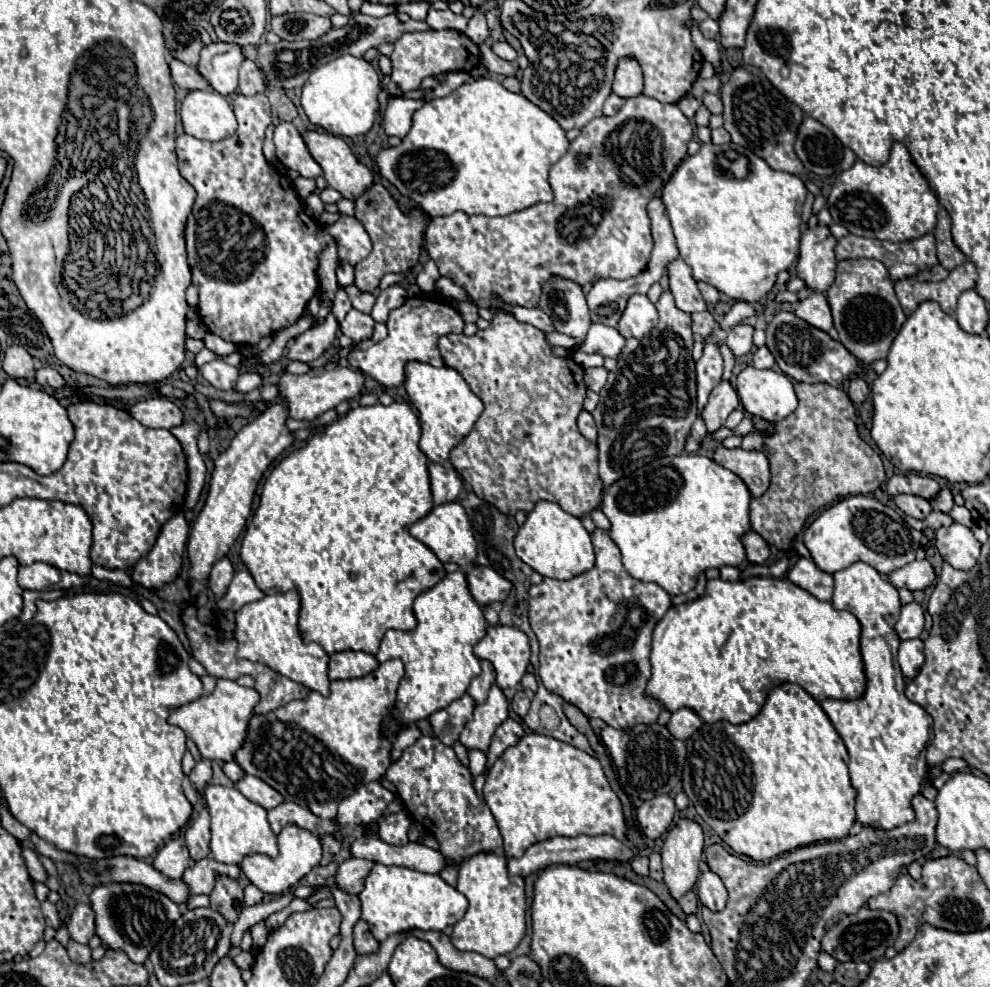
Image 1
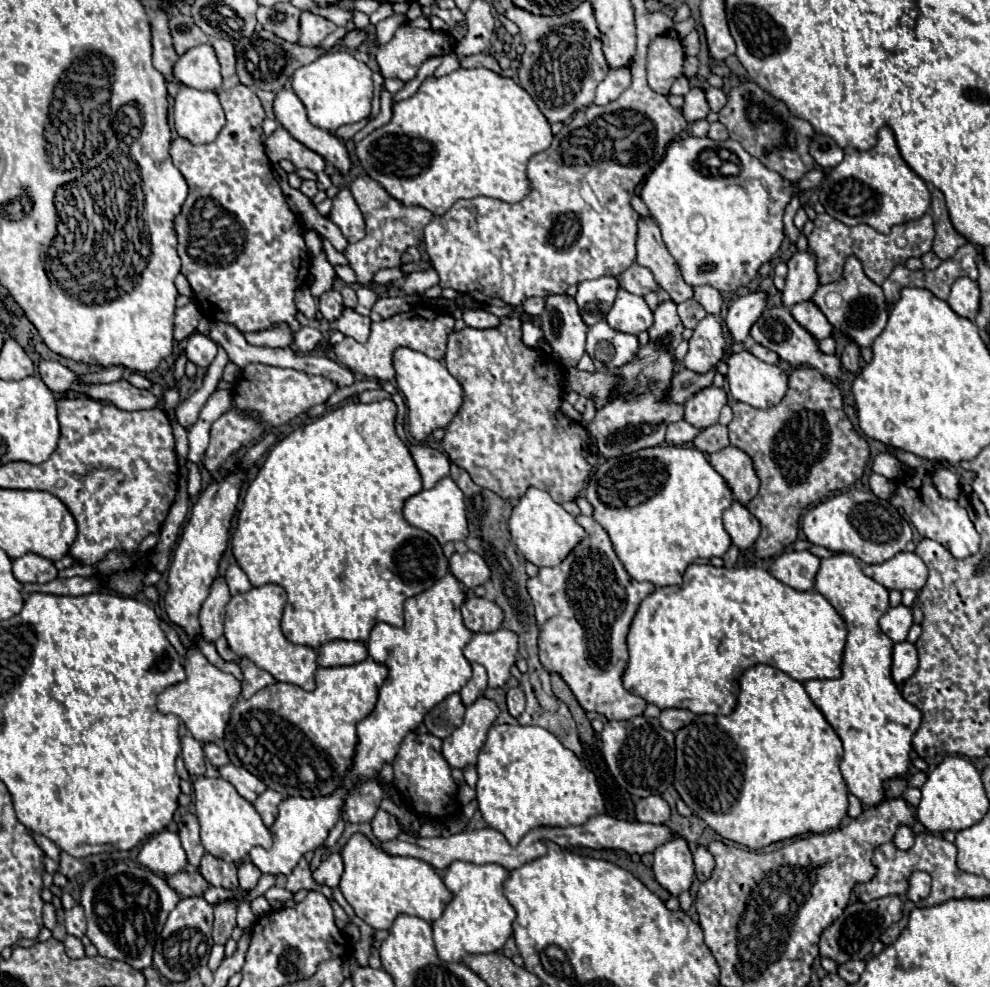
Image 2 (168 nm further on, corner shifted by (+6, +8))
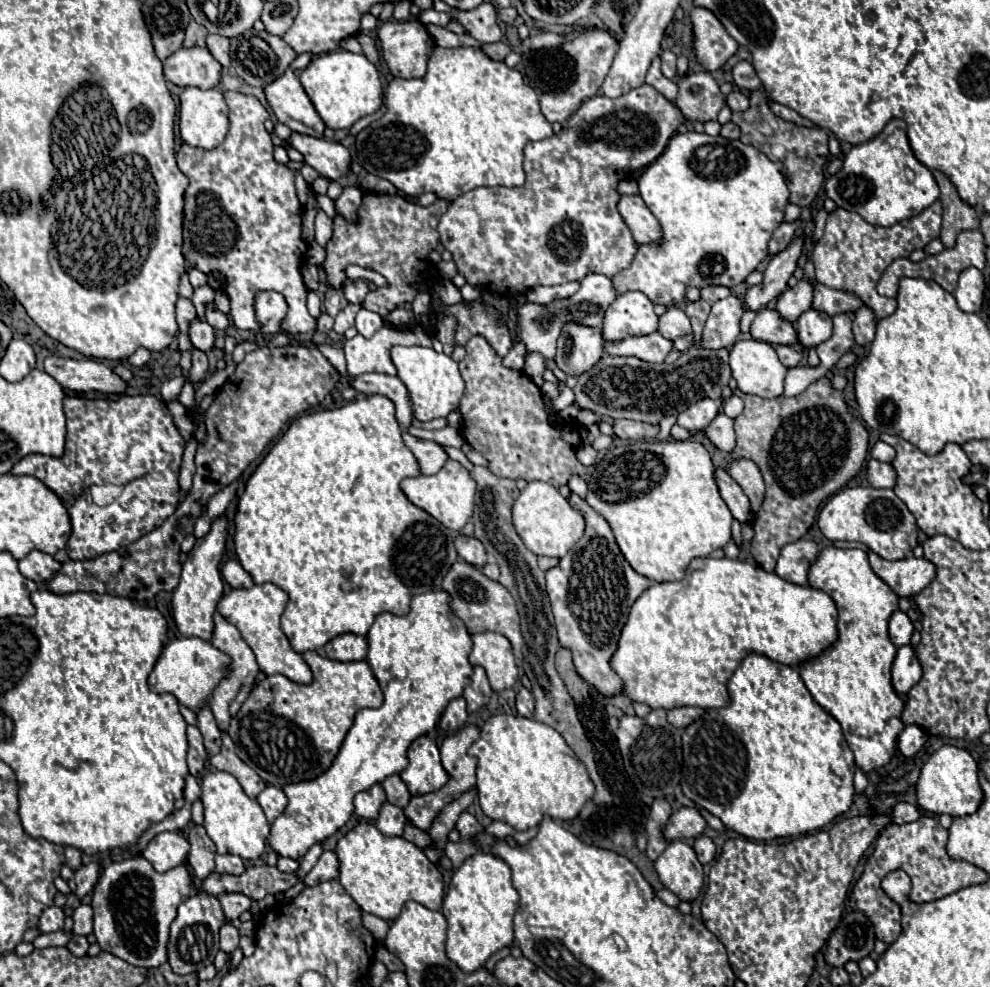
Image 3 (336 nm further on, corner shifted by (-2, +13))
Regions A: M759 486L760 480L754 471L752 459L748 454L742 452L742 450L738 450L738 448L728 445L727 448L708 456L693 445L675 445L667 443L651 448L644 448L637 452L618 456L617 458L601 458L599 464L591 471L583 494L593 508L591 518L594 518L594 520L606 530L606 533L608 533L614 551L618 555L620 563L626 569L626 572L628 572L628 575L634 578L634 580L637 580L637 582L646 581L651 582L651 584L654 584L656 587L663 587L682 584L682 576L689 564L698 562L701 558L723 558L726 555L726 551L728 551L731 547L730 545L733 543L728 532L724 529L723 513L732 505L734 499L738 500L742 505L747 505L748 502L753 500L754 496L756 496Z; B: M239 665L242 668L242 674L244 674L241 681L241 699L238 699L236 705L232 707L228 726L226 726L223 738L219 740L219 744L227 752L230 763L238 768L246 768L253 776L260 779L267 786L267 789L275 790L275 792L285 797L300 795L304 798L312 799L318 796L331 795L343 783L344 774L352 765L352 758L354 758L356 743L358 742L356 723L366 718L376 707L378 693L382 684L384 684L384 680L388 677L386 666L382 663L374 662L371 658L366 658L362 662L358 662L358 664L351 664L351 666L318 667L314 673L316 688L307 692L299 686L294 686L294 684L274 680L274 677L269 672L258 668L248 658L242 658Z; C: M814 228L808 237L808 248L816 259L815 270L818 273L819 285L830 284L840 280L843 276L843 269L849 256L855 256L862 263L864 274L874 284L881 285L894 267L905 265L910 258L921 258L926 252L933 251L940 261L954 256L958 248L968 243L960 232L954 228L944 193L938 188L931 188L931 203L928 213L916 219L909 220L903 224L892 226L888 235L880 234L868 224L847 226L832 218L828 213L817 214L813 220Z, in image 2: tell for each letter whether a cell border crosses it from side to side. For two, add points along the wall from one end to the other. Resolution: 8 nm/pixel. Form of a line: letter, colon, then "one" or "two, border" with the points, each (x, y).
A: two, border (708, 456), (709, 464), (723, 479), (734, 498)
B: two, border (277, 681), (262, 687), (250, 697), (241, 697)
C: two, border (928, 213), (931, 215), (934, 229), (932, 250)

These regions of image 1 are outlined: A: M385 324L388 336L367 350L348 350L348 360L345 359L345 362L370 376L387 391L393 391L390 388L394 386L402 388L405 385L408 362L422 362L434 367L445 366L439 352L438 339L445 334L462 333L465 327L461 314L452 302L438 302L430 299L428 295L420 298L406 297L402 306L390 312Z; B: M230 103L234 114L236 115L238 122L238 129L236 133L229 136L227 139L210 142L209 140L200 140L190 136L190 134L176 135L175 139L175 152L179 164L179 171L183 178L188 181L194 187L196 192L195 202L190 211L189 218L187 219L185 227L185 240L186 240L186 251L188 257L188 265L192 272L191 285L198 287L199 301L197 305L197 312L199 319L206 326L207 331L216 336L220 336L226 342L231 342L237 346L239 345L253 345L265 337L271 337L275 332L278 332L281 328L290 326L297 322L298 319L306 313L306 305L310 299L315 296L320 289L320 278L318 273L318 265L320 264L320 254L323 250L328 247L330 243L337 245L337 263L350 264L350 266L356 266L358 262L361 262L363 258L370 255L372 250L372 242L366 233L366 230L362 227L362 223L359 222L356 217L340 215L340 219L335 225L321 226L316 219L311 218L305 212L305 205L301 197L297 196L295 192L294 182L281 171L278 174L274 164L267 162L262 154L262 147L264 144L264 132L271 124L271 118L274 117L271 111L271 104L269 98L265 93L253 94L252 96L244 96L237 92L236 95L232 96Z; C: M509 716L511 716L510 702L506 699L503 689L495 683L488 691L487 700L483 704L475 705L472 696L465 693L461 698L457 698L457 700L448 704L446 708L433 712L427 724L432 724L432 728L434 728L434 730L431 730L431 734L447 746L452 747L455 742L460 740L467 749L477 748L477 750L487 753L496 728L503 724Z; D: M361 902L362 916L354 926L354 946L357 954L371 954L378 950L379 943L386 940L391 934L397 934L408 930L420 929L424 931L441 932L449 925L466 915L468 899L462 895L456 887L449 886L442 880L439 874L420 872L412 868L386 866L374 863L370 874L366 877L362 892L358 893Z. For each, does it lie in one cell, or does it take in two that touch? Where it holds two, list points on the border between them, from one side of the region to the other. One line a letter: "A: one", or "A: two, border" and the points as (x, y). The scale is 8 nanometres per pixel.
A: one
B: one
C: two, border (475, 705), (472, 715), (458, 736), (459, 739)
D: two, border (361, 919), (366, 922), (369, 932), (378, 943)

